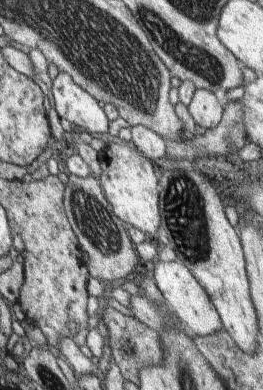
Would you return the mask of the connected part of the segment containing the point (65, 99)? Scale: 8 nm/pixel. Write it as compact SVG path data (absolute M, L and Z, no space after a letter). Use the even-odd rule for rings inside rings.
M60 72L51 84L51 96L55 112L60 120L69 120L77 130L108 132L109 119L98 100L81 88L70 74Z

